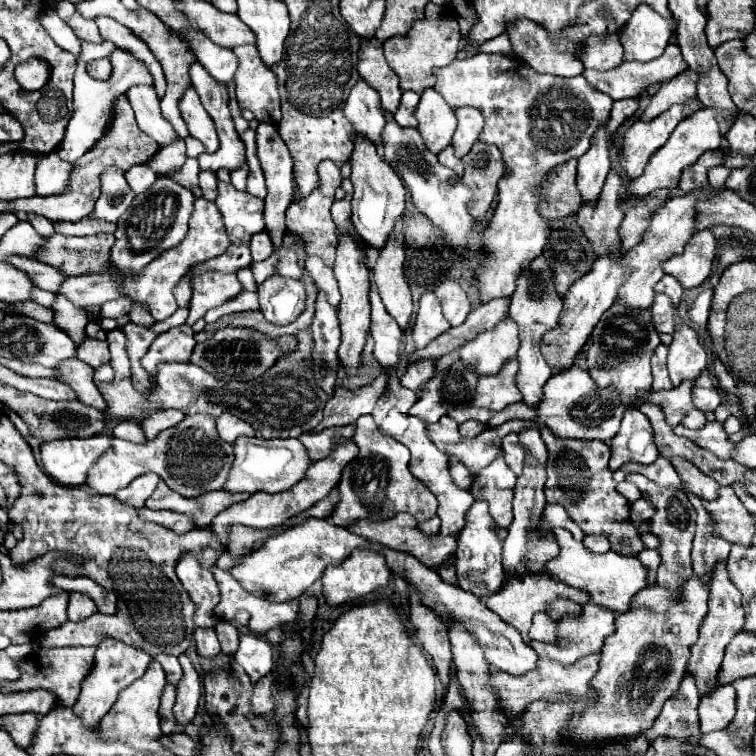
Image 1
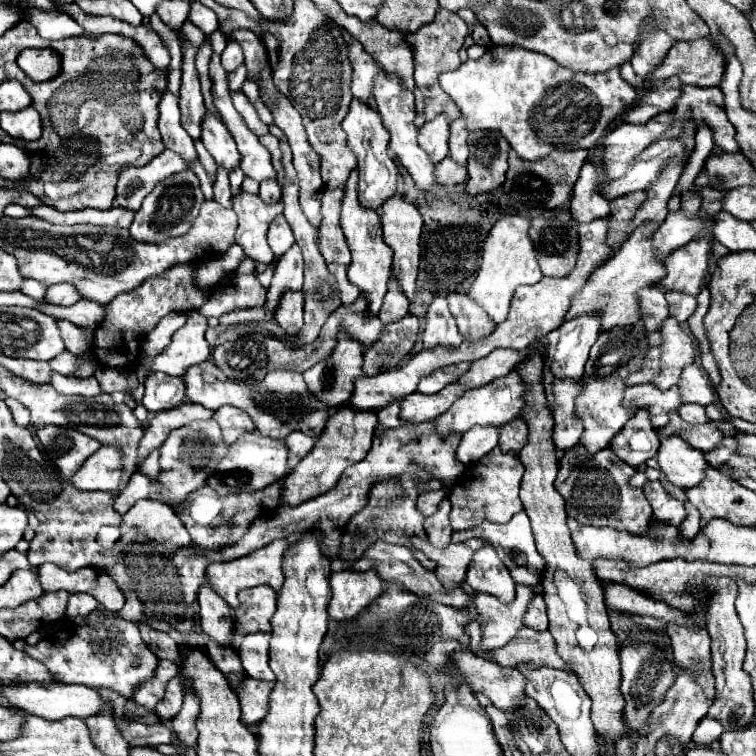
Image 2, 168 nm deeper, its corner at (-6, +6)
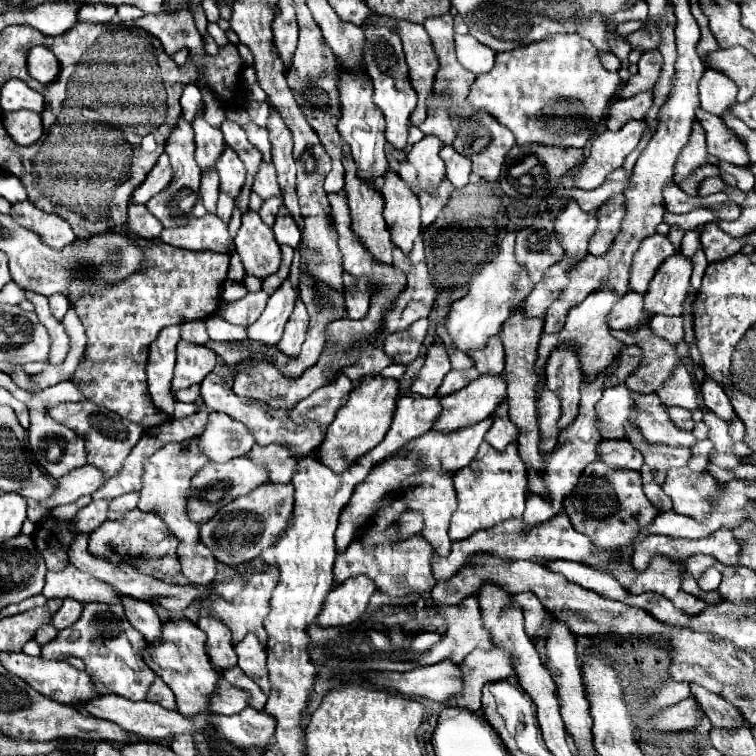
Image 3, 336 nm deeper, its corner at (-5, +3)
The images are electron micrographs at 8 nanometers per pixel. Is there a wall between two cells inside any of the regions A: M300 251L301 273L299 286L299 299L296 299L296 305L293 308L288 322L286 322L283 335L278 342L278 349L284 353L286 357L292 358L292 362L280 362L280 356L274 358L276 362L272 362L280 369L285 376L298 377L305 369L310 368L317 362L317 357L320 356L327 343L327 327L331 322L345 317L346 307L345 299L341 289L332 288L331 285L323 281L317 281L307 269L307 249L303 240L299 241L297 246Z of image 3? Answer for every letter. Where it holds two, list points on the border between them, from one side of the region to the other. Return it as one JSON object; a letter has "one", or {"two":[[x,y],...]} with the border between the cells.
{"A":{"two":[[299,299],[307,311],[308,324],[300,349],[297,355],[292,358]]}}

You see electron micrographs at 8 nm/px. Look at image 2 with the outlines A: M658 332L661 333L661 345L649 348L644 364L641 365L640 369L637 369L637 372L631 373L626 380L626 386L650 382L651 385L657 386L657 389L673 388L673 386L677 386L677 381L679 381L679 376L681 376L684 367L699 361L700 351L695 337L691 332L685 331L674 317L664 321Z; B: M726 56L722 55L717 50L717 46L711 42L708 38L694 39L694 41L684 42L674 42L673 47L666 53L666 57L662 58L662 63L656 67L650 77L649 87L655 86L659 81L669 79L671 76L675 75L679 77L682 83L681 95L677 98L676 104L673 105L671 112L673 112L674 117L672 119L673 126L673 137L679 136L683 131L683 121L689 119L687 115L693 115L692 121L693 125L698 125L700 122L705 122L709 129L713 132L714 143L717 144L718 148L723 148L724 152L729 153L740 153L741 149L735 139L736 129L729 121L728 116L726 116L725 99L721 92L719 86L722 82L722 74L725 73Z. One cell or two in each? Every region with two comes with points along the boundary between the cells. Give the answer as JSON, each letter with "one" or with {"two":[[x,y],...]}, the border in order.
{"A":{"two":[[658,346],[660,351],[659,371],[649,381]]},"B":{"two":[[682,84],[700,86],[718,87]]}}

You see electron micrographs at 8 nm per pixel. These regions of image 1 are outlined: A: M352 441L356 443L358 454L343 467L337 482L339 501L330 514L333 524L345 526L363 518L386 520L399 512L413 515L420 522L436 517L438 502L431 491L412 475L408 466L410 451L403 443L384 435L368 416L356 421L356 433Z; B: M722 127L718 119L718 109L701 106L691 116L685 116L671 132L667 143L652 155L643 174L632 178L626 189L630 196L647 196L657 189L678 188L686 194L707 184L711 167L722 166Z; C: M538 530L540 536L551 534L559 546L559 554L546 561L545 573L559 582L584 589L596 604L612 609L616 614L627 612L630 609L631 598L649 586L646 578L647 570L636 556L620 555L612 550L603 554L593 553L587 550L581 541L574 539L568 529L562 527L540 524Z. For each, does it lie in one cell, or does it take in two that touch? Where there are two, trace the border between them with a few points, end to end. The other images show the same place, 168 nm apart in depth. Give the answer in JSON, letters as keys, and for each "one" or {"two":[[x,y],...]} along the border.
{"A":"one","B":{"two":[[719,148],[707,150],[686,167],[678,178],[678,187]]},"C":"one"}

